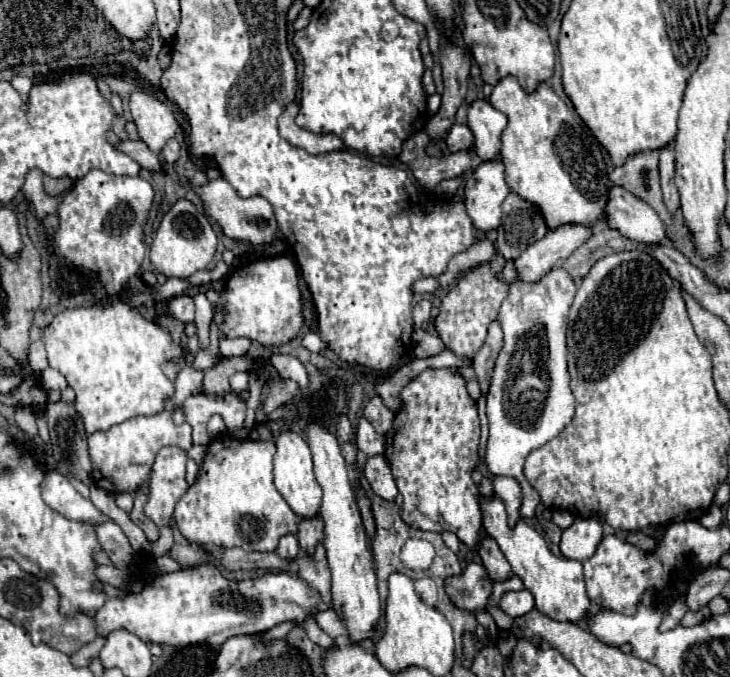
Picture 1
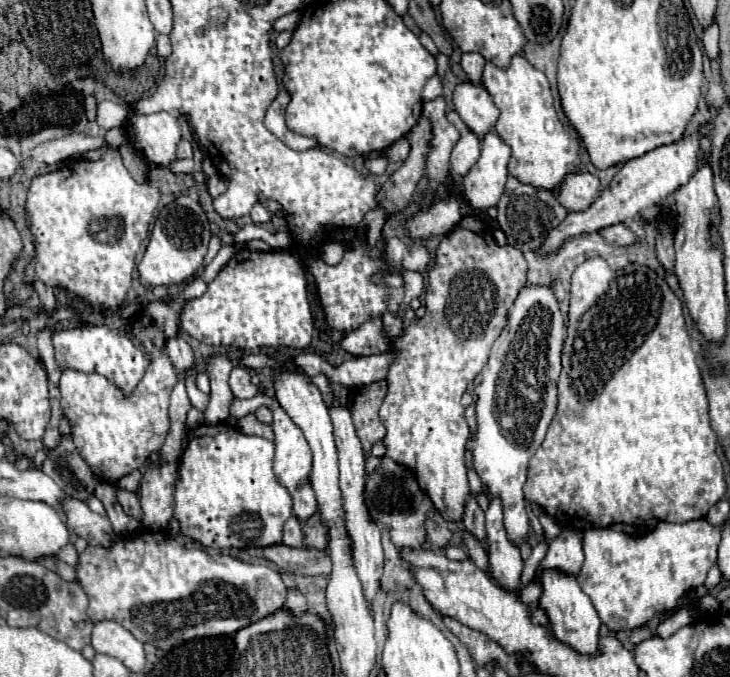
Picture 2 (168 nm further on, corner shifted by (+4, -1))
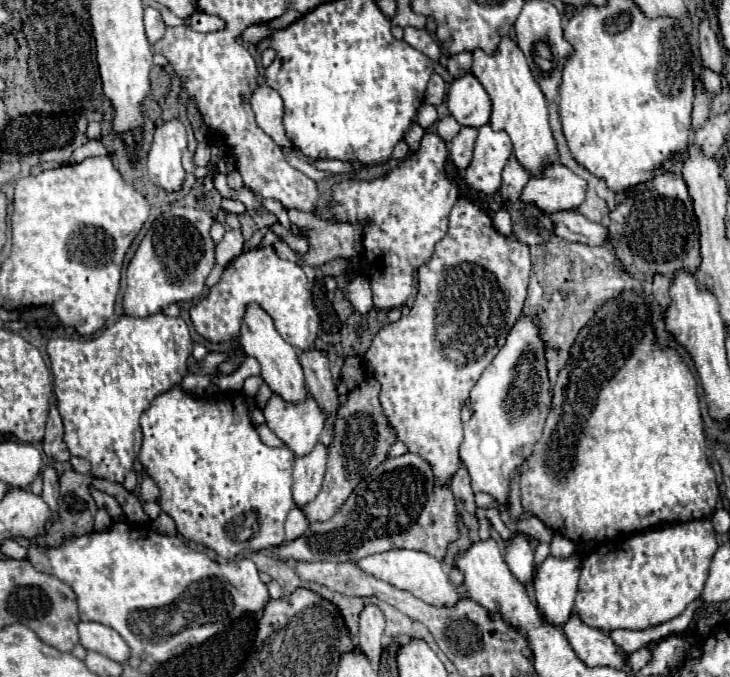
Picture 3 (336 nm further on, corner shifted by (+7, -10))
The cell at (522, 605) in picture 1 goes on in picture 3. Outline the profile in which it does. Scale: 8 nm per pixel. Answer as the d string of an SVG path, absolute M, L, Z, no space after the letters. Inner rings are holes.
M572 553L566 559L548 557L536 567L534 593L540 611L554 625L564 625L572 613L580 577L580 557Z

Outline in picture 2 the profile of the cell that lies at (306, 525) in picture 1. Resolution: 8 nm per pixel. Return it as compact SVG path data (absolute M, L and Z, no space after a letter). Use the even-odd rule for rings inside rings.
M303 482L303 486L299 486L299 490L293 492L293 514L299 520L307 520L309 516L313 516L317 510L317 500L315 500L315 492L307 482Z

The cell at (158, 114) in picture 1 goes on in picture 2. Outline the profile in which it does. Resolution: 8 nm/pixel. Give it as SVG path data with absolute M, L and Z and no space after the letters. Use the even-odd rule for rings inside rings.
M157 112L149 116L133 114L131 142L147 156L149 162L169 166L177 160L177 144L181 140L181 126L169 112Z

